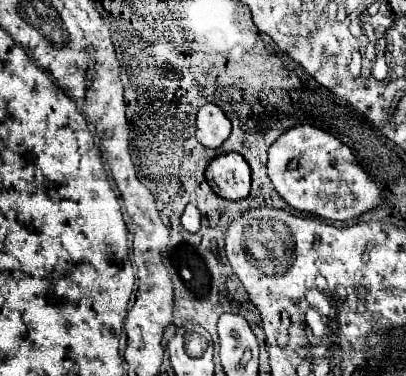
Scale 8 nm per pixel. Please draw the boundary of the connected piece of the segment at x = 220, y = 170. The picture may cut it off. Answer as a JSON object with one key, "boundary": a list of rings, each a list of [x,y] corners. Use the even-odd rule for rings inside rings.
{"boundary":[[[241,154],[217,156],[207,166],[205,178],[213,190],[221,192],[221,198],[243,200],[249,196],[251,168]]]}

